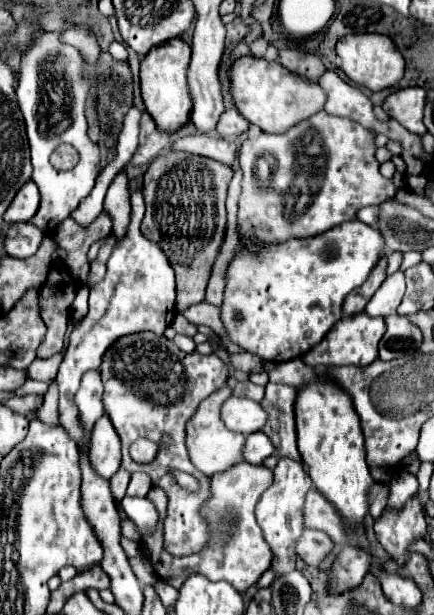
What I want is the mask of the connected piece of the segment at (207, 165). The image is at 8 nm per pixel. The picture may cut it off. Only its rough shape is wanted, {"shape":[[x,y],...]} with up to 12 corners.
{"shape":[[185,152],[145,172],[143,236],[205,300],[233,170]]}

